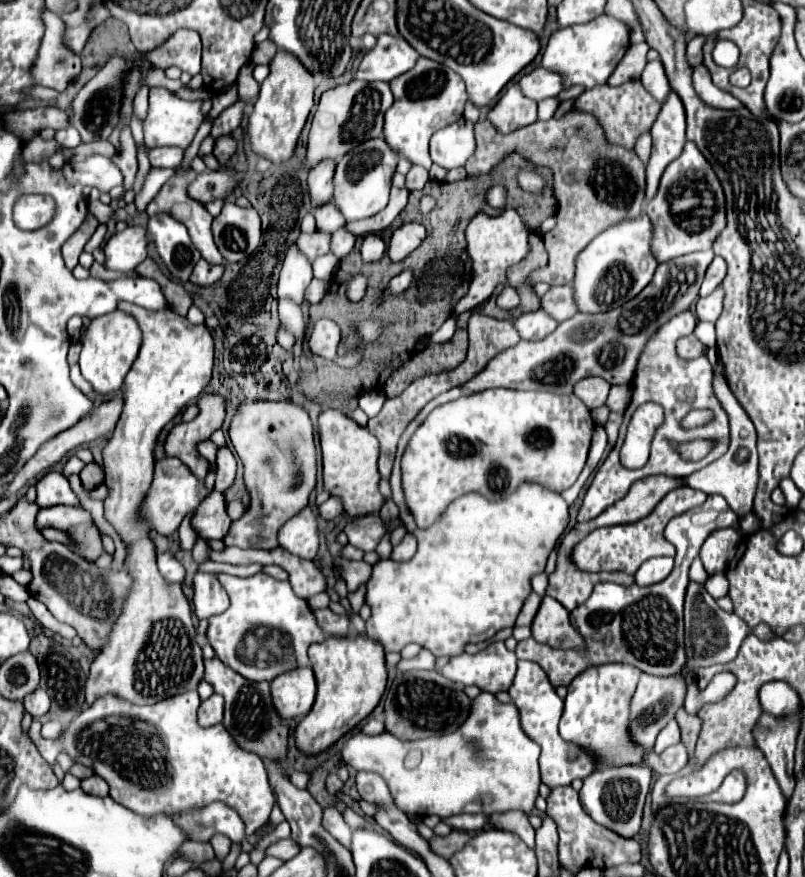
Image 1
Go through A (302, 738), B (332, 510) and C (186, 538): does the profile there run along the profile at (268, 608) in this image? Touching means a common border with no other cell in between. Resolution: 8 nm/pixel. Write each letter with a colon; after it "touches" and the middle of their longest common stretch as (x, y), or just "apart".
A: touches (309, 647)
B: apart
C: apart

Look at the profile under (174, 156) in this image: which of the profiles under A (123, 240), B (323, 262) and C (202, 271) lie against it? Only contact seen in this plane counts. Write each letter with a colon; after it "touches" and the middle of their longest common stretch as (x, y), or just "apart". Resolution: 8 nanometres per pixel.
A: apart
B: apart
C: apart

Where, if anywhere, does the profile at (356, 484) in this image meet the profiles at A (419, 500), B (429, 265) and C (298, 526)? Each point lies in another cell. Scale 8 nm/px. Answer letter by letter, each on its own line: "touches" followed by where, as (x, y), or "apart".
A: apart
B: touches (337, 409)
C: apart

